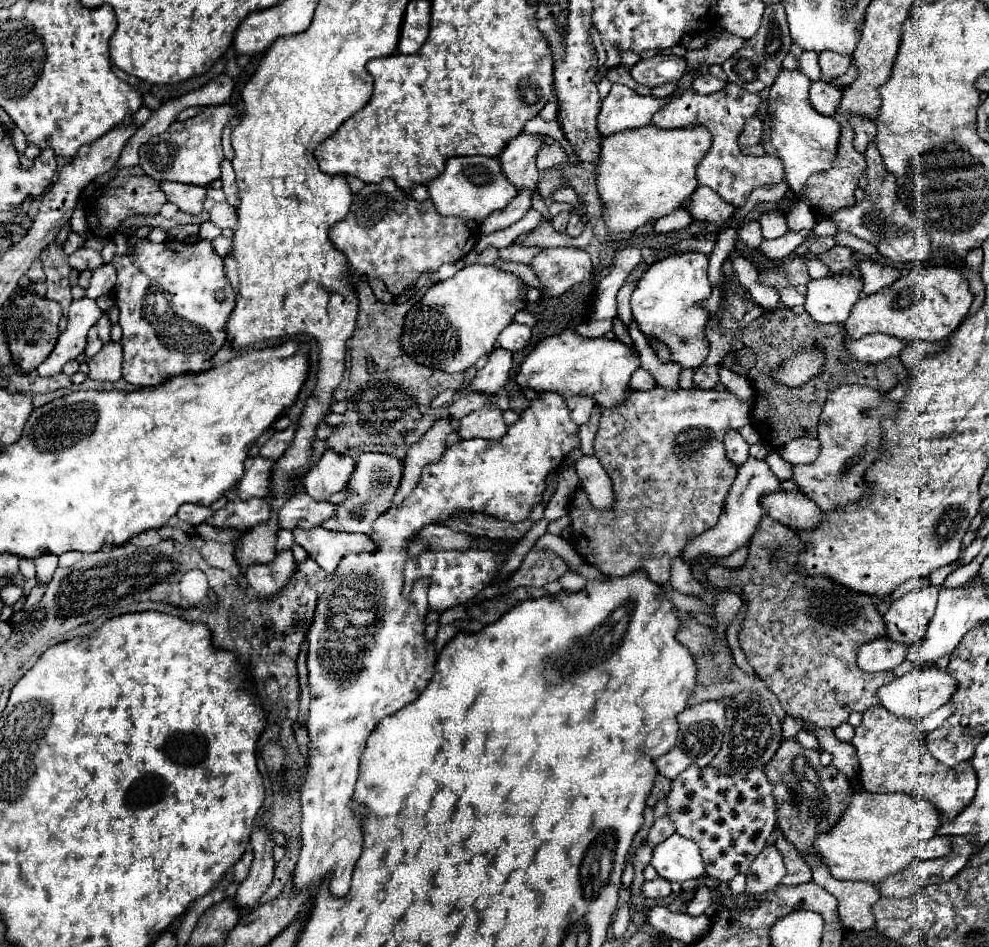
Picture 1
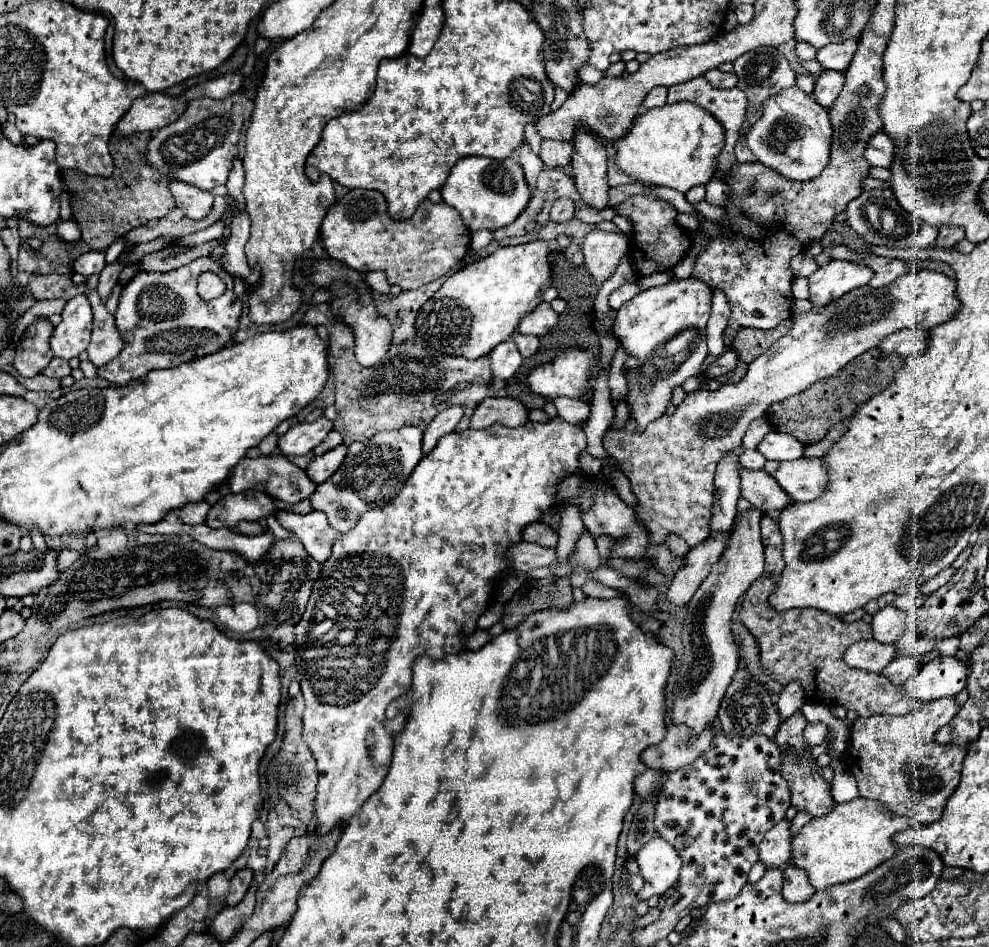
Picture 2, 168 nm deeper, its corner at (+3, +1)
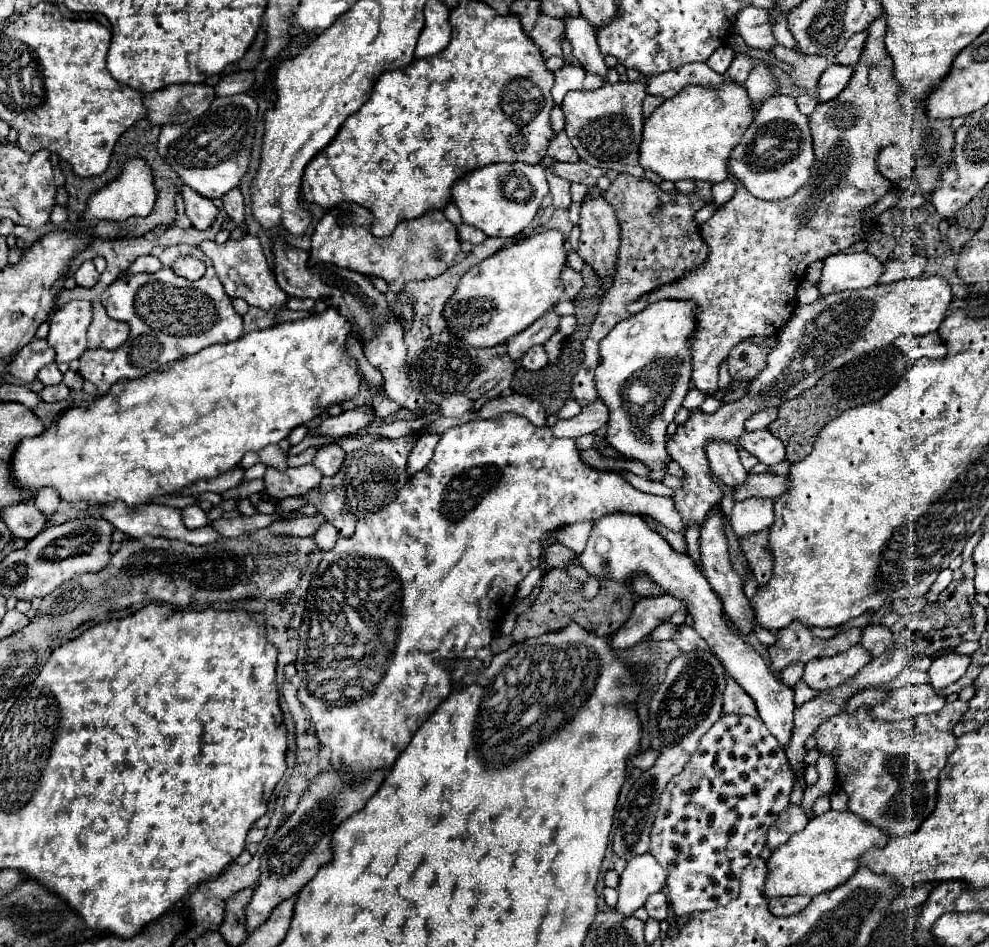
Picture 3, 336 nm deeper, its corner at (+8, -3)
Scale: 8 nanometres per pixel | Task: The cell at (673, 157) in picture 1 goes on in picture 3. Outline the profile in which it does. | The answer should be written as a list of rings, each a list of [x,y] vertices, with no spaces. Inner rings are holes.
[[[725,80],[719,88],[703,88],[703,86],[685,86],[677,96],[665,100],[647,120],[643,128],[643,142],[639,162],[643,168],[655,170],[663,180],[707,180],[707,182],[723,182],[727,180],[727,160],[733,146],[737,146],[745,128],[751,126],[755,118],[755,106],[749,102],[749,94],[745,94],[743,84],[735,84]]]

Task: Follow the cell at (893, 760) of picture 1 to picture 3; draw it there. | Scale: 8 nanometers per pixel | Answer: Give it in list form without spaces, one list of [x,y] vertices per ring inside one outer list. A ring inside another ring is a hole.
[[[955,700],[933,714],[885,722],[873,718],[867,706],[861,706],[851,714],[841,712],[823,722],[813,736],[819,752],[833,754],[837,762],[839,786],[849,796],[847,810],[881,828],[889,838],[917,830],[935,808],[937,776],[947,762],[947,754],[957,746],[953,726],[965,710],[969,710],[969,704]]]

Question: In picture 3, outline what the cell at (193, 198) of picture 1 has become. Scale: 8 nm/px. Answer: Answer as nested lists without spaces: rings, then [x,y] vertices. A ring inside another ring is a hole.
[[[181,186],[181,192],[185,198],[185,214],[191,218],[193,226],[197,230],[207,230],[219,216],[219,208],[209,198],[197,194],[189,186]]]

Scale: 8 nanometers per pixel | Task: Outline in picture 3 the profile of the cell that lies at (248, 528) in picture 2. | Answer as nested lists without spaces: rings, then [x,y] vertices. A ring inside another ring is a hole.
[[[317,512],[317,516],[299,516],[299,518],[291,518],[291,520],[277,520],[277,522],[273,522],[271,530],[277,534],[291,534],[291,536],[313,536],[321,522],[325,522],[325,518]]]

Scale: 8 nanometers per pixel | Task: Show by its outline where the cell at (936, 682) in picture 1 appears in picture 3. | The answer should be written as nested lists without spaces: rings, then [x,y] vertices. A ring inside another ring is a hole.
[[[955,652],[949,654],[941,654],[933,660],[931,668],[929,668],[929,676],[931,676],[931,686],[935,690],[939,688],[947,688],[949,684],[957,682],[965,670],[971,664],[971,656],[961,656]]]

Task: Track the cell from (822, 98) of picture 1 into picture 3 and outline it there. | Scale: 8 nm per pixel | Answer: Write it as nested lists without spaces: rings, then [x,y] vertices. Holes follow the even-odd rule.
[[[831,64],[821,80],[819,80],[819,98],[821,102],[827,102],[831,98],[835,98],[837,94],[843,92],[843,88],[849,84],[849,80],[853,78],[855,68],[853,66],[841,66],[841,64]]]

